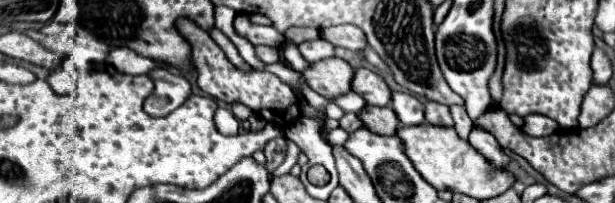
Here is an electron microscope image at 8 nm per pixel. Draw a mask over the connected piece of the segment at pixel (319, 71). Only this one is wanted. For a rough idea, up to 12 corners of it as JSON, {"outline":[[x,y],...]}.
{"outline":[[338,56],[302,70],[328,100],[350,92],[354,68]]}

